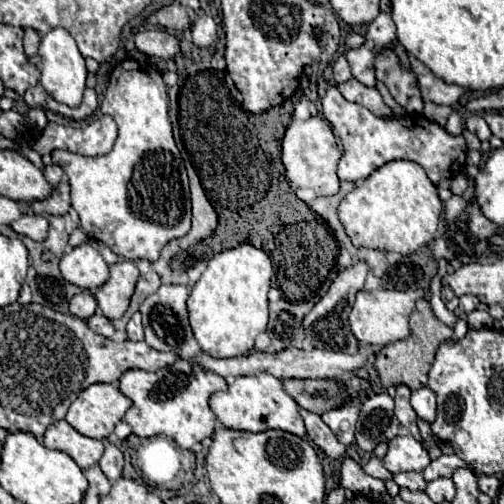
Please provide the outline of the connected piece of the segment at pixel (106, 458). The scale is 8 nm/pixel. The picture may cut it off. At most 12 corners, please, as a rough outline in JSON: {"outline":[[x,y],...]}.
{"outline":[[106,439],[100,467],[114,483],[122,477],[124,455]]}

